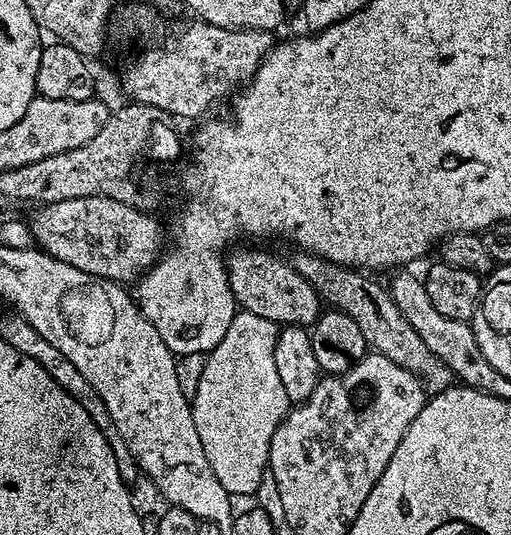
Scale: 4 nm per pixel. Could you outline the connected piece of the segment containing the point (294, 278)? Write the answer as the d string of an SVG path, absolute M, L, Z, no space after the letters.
M234 249L227 258L229 283L238 307L271 322L286 326L312 327L323 313L323 299L288 261L261 250Z

